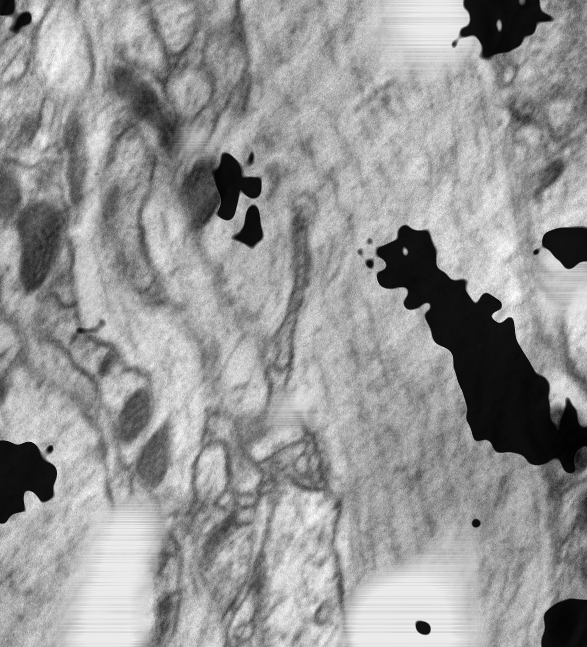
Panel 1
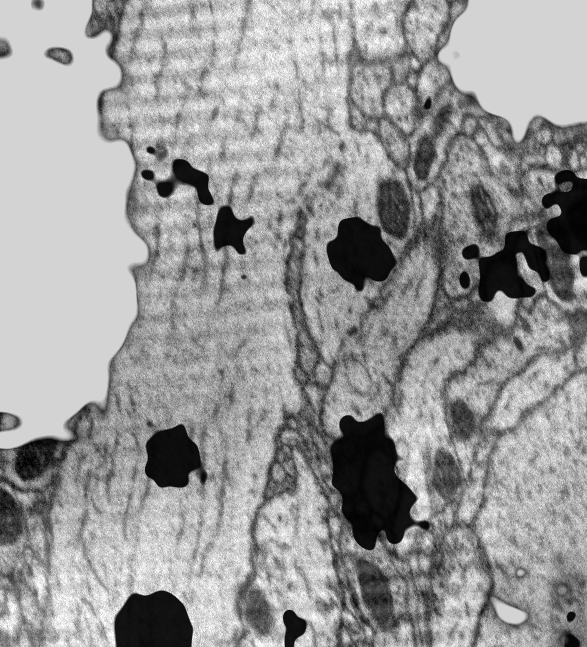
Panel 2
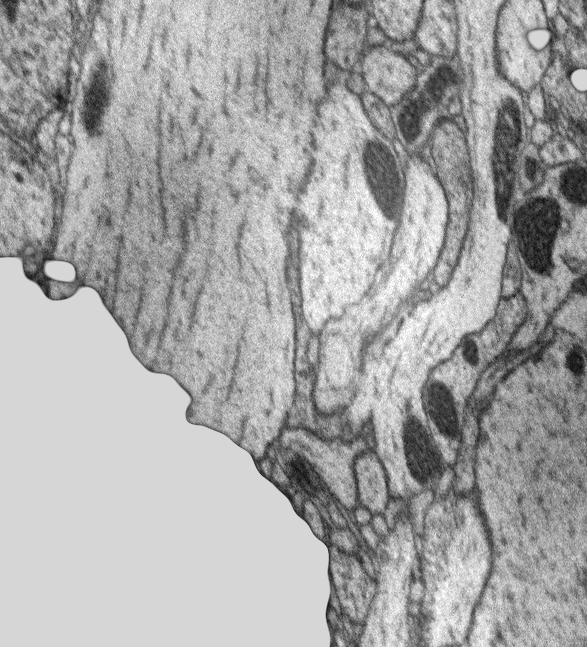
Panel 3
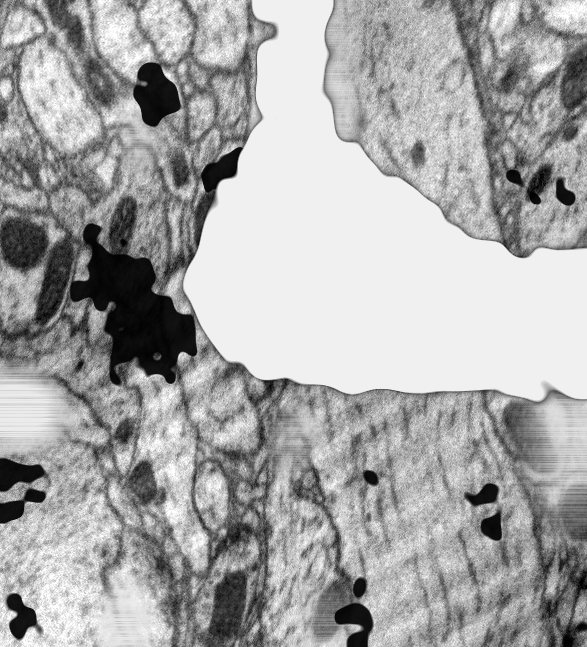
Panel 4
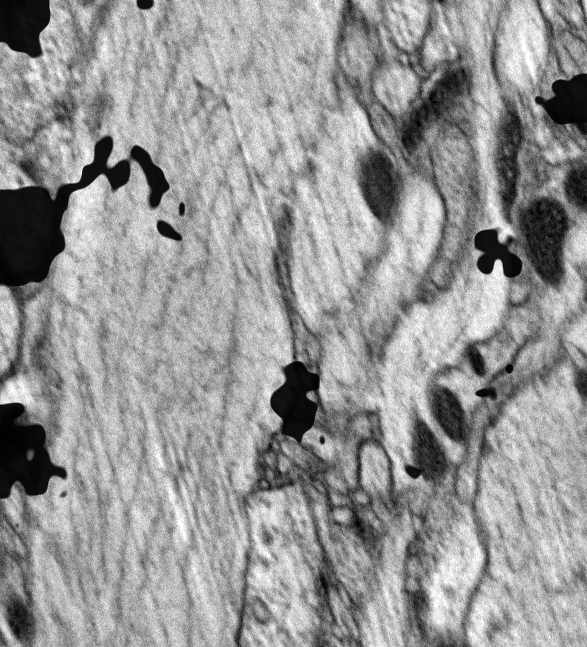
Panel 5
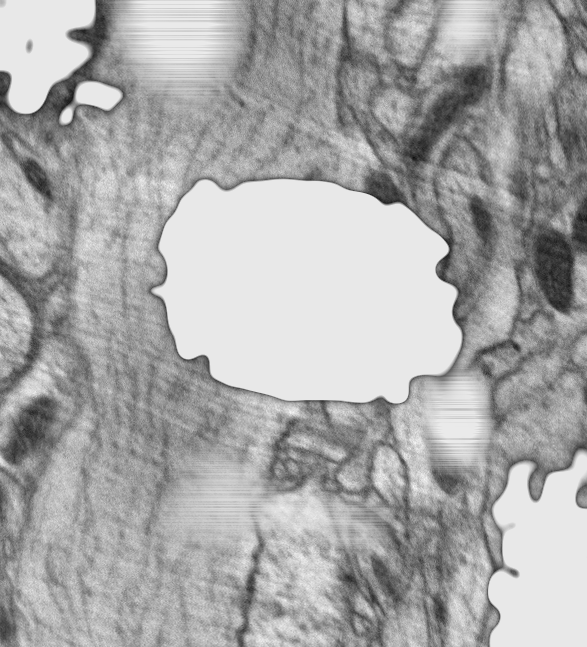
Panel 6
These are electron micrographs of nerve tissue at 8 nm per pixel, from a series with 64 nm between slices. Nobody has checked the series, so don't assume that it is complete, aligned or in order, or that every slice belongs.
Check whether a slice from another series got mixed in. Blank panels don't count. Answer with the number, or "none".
none

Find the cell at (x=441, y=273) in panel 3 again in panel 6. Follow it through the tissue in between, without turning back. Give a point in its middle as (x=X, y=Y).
(x=466, y=201)

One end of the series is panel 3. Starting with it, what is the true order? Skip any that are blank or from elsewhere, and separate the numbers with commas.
3, 5, 1, 6, 2, 4

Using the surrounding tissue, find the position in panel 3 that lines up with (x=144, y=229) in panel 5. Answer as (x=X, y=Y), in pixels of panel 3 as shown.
(x=147, y=231)

